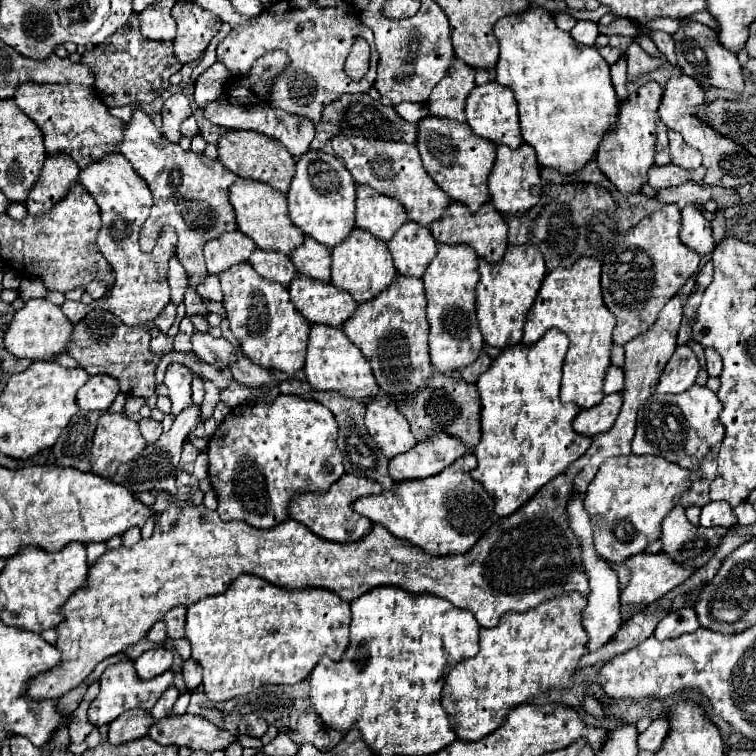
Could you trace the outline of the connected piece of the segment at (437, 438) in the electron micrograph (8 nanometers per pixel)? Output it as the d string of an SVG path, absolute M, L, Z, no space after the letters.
M433 432L413 450L395 456L389 462L389 472L397 482L429 478L467 452L469 448L461 440L455 440L455 436L447 436L447 432Z

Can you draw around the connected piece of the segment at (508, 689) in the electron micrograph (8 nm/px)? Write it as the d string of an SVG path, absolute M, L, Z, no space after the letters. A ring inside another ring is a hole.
M579 592L563 594L559 598L553 598L549 602L543 602L537 608L531 608L527 612L505 612L501 616L501 622L491 630L481 630L481 650L475 658L459 662L445 678L443 688L443 708L451 716L451 728L455 730L459 740L475 742L479 738L485 738L487 734L495 732L503 720L507 718L511 708L517 708L523 702L529 702L533 698L539 698L543 692L551 690L553 686L559 690L567 690L573 686L573 678L577 674L577 664L583 654L587 654L587 632L581 624L581 612L587 604L587 598L583 598Z

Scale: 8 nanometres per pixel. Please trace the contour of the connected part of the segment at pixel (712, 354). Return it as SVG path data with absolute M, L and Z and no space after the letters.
M713 348L705 350L705 360L707 360L707 372L709 376L719 376L721 374L721 356Z

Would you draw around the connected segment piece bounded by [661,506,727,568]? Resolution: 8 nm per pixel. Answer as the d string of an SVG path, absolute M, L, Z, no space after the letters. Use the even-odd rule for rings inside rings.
M681 506L671 510L663 520L663 552L673 556L679 564L689 566L703 566L711 556L715 556L715 548L719 540L727 534L727 528L703 528L693 526Z

